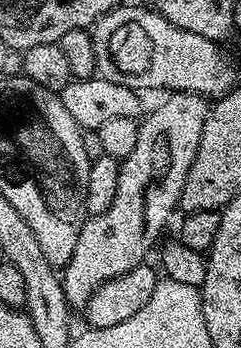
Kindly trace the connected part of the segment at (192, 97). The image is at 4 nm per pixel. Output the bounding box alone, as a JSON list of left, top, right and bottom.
[62,92,208,309]

